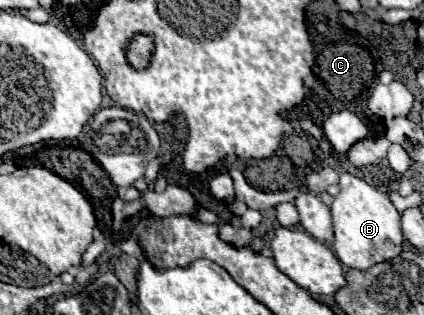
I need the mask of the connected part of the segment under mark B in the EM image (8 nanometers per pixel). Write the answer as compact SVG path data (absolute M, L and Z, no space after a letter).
M342 174L340 176L340 194L332 204L332 220L334 220L334 254L336 258L348 266L358 270L368 270L374 264L396 258L402 252L404 234L400 228L400 214L386 198L384 192L372 188L364 180Z

